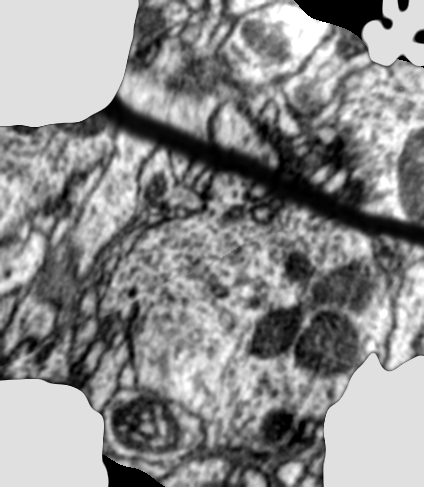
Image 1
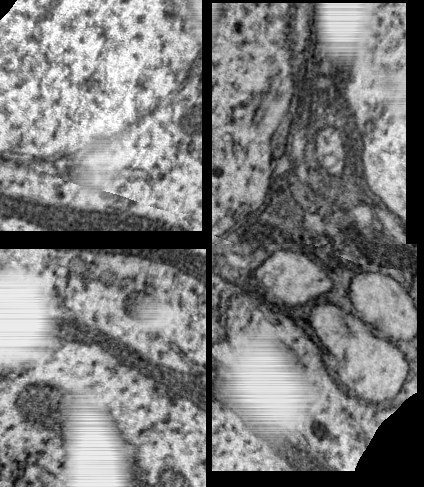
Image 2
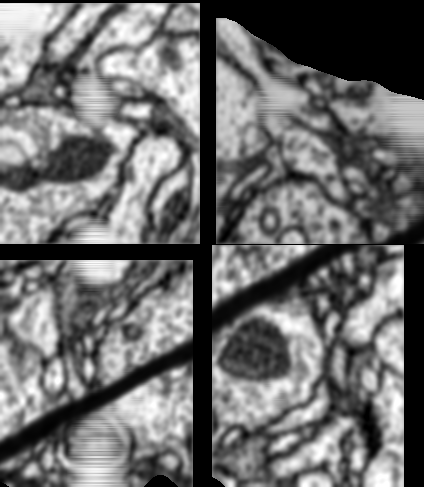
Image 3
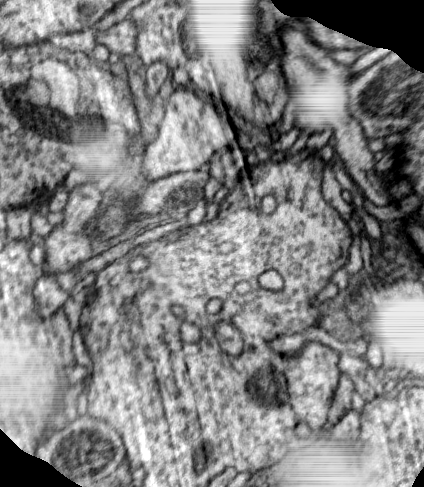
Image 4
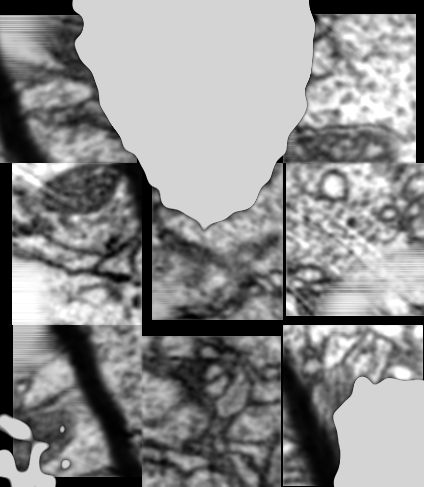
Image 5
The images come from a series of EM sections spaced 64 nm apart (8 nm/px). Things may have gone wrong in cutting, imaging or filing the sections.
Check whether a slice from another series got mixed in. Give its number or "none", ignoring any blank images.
2

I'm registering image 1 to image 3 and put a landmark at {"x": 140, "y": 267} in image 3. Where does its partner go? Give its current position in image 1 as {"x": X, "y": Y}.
{"x": 134, "y": 215}

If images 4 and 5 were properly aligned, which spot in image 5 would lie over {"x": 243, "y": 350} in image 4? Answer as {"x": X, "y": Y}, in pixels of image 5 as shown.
{"x": 416, "y": 171}

